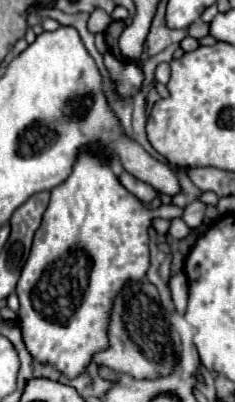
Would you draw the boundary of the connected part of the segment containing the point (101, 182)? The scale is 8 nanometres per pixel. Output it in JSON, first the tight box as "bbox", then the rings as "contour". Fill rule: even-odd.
{"bbox":[17,152,182,380],"contour":[[[83,152],[77,158],[71,176],[51,190],[49,206],[43,214],[39,230],[35,232],[29,260],[25,262],[25,268],[21,270],[21,278],[17,282],[19,330],[25,348],[37,362],[51,364],[69,380],[85,372],[85,368],[93,360],[93,354],[109,346],[107,330],[117,292],[121,292],[127,282],[143,280],[149,270],[151,220],[169,219],[172,216],[181,217],[182,209],[174,205],[161,205],[149,210],[119,184],[113,170],[105,166],[97,156]]]}

